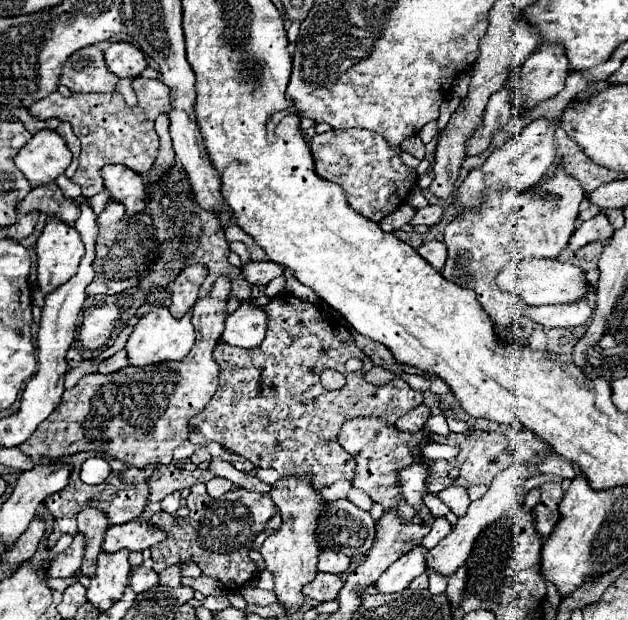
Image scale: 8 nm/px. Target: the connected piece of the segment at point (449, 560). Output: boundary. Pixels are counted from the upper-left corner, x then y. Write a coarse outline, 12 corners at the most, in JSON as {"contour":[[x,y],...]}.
{"contour":[[533,462],[497,474],[483,498],[425,556],[427,574],[451,576],[487,524],[523,502]]}

